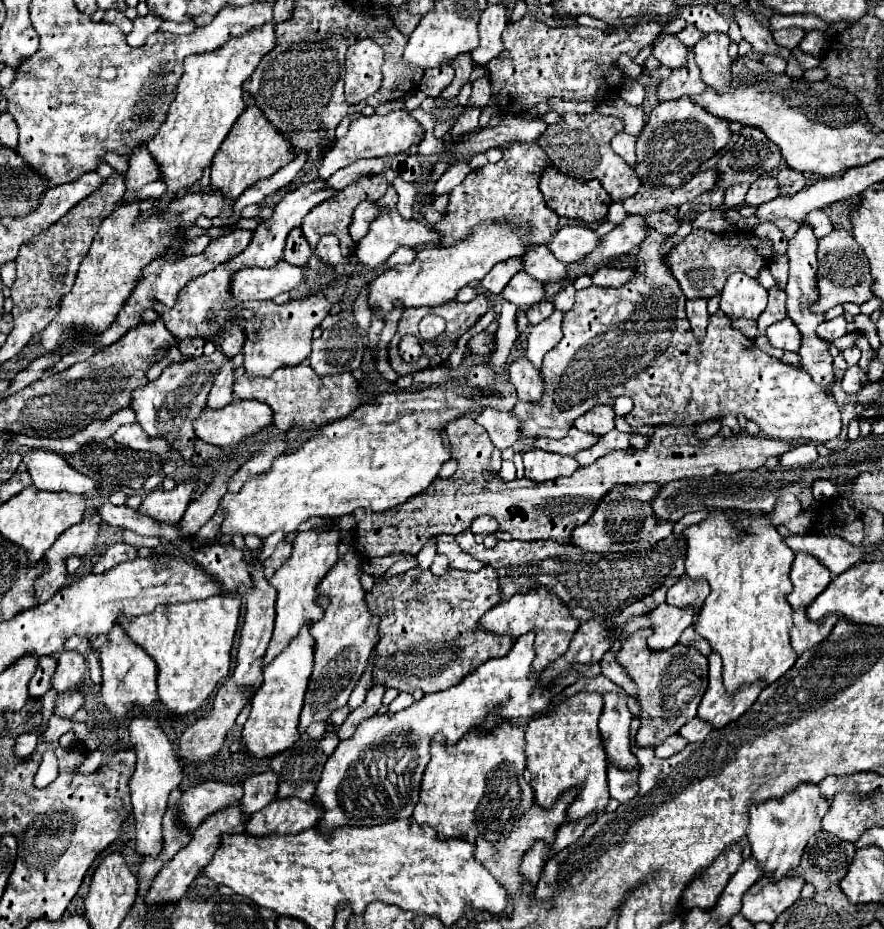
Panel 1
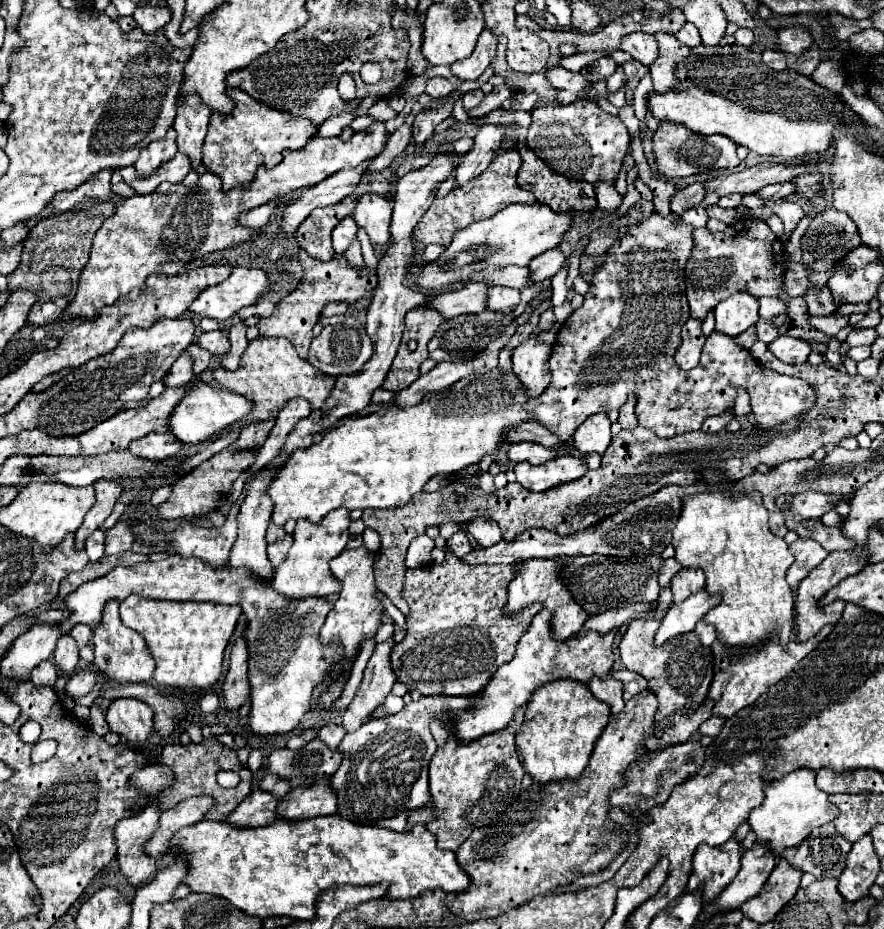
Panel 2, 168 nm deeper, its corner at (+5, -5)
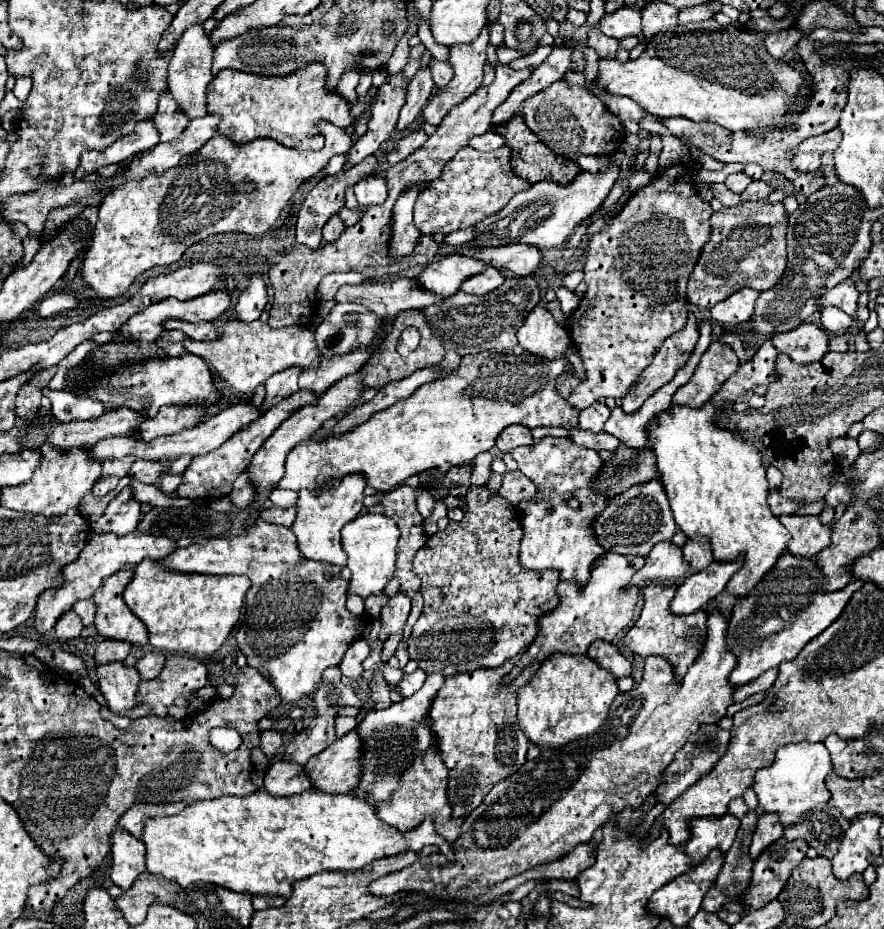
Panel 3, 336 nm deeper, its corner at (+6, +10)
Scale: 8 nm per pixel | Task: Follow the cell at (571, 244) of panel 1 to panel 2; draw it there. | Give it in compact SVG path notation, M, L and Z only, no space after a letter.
M560 248L536 256L536 258L528 264L528 270L530 270L528 280L530 280L530 282L542 282L542 280L546 280L546 278L552 278L556 272L560 272L564 260L566 260L566 258L564 258L564 254L560 252Z

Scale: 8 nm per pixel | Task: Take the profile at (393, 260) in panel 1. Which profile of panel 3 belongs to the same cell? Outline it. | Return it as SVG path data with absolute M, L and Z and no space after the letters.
M472 227L465 230L453 231L453 233L445 235L445 241L443 241L443 245L455 245L455 247L461 247L461 245L465 245L469 239L473 239Z

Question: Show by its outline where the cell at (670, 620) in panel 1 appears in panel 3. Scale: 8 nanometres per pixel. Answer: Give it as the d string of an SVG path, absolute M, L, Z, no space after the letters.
M741 561L733 563L711 563L705 571L699 571L687 577L675 591L675 599L671 601L671 613L687 615L699 611L707 605L709 599L717 597L733 573L741 567Z

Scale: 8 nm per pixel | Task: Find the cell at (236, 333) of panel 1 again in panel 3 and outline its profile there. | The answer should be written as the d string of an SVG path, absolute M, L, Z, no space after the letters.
M169 319L169 321L165 322L165 328L167 330L181 330L183 333L187 333L191 339L203 337L203 339L199 339L199 341L212 341L217 339L217 327L212 321L202 321L194 324L181 320Z

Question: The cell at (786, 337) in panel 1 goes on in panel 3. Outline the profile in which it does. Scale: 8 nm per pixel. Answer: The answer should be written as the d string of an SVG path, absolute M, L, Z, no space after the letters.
M803 323L797 329L777 333L777 337L771 337L771 341L777 351L787 353L795 363L819 361L829 351L827 333L813 323Z

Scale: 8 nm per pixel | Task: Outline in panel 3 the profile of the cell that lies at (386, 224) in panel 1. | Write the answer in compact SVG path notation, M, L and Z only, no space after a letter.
M371 175L363 181L359 181L355 187L355 197L361 207L371 207L371 205L381 205L387 199L387 187L385 179L381 175Z

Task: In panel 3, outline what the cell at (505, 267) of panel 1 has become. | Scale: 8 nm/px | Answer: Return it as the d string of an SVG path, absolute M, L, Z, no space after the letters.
M393 279L385 283L361 283L361 285L345 285L335 295L337 303L351 301L361 303L377 317L393 317L403 309L423 309L429 305L435 305L437 301L443 301L443 297L437 297L435 293L429 293L427 289L421 289L415 279Z

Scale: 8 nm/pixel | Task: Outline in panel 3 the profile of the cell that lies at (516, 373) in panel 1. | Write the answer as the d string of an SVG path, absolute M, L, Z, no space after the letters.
M535 307L517 331L517 341L529 353L541 359L557 359L571 351L571 341L567 331L555 323L545 307Z

